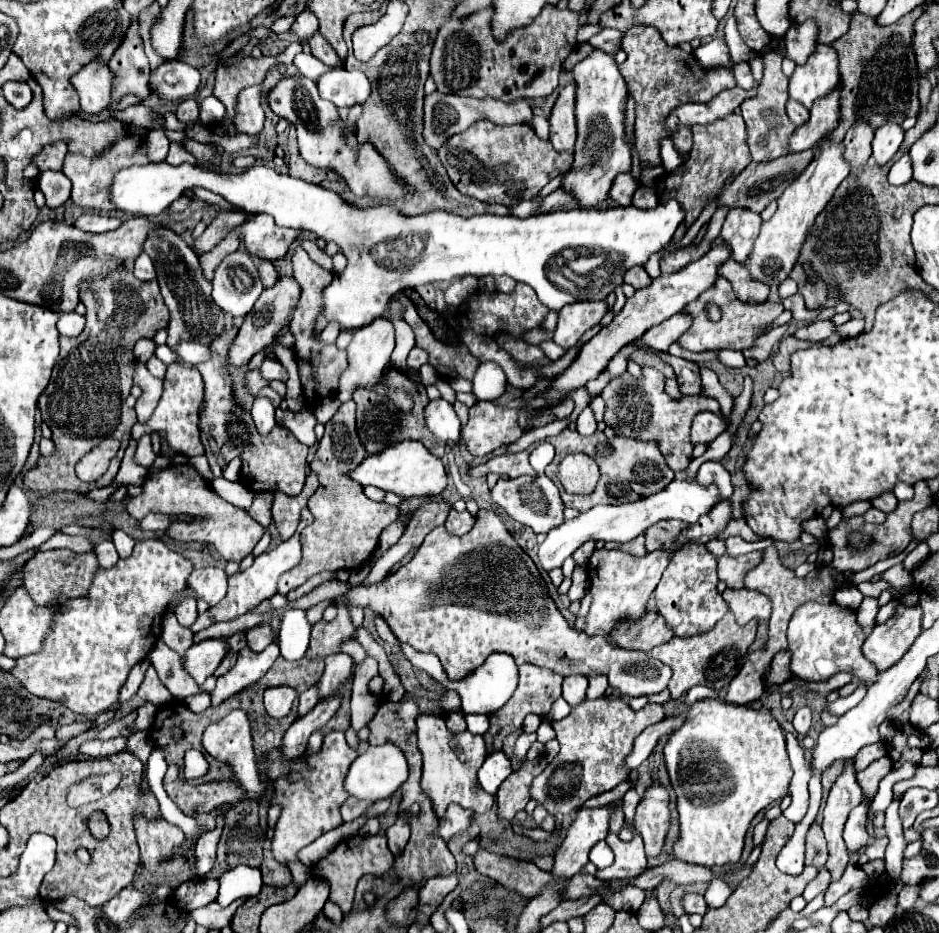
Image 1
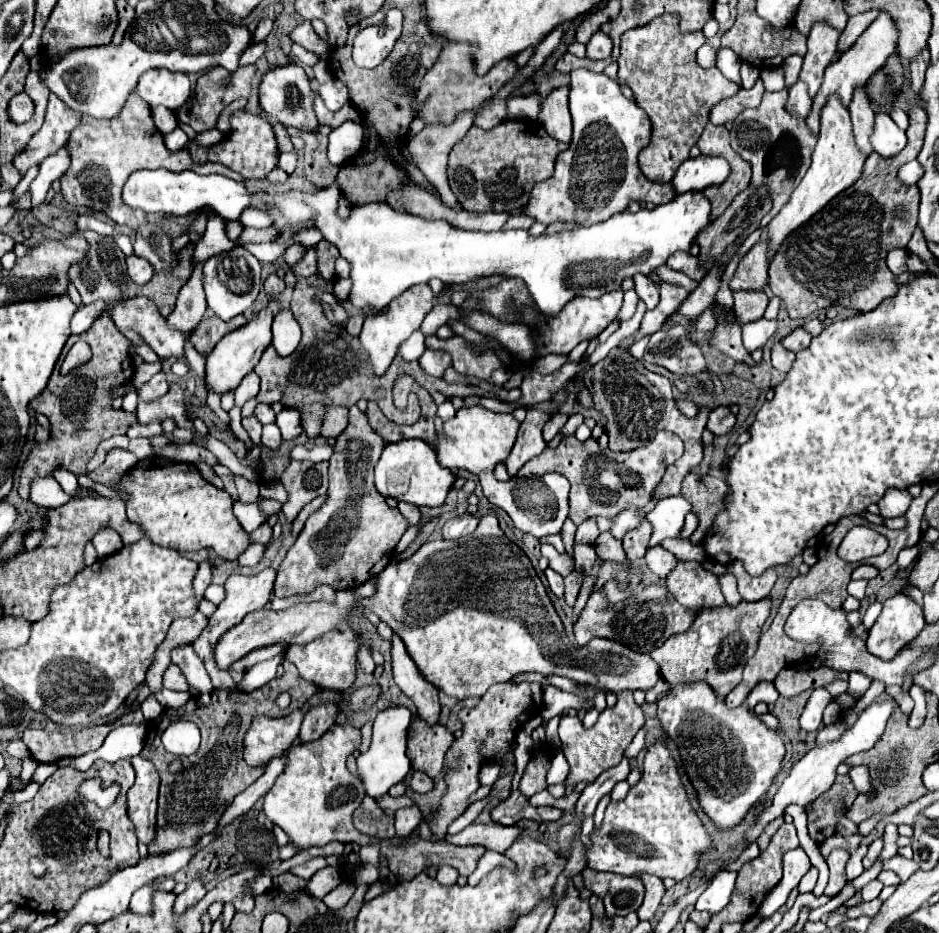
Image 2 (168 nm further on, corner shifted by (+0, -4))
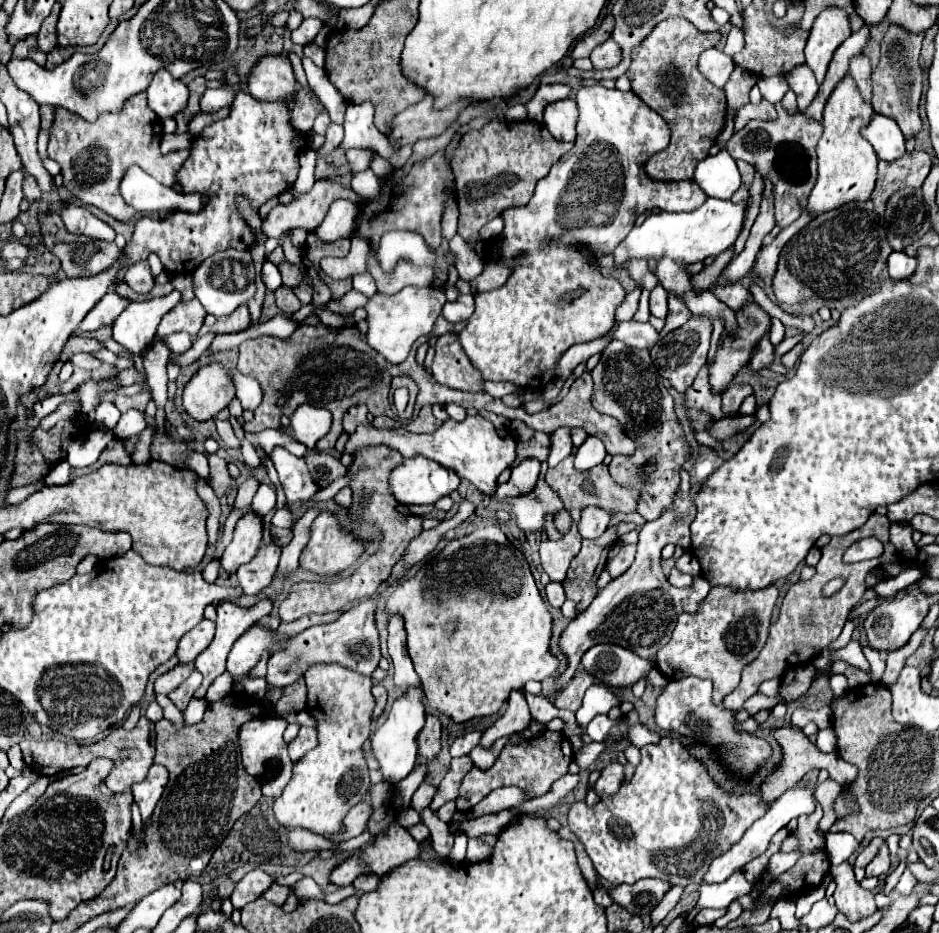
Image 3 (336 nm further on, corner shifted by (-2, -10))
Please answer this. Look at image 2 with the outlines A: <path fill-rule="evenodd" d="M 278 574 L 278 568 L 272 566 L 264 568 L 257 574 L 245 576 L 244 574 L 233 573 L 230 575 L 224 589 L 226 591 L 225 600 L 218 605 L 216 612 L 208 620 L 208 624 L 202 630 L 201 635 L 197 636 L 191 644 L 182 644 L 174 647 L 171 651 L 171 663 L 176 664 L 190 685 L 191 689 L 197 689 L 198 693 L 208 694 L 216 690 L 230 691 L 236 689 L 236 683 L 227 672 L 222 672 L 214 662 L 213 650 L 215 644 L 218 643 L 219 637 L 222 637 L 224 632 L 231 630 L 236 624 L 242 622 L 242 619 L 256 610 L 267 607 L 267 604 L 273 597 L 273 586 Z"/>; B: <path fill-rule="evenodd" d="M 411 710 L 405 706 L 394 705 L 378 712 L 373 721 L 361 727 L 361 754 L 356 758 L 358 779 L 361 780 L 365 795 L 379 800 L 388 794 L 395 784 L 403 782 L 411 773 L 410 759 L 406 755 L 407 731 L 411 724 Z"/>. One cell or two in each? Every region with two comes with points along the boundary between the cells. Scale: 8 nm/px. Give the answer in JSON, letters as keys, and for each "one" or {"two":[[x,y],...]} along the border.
{"A":{"two":[[192,643],[191,646],[202,661],[213,690]]},"B":{"two":[[373,721],[369,745],[361,753]]}}

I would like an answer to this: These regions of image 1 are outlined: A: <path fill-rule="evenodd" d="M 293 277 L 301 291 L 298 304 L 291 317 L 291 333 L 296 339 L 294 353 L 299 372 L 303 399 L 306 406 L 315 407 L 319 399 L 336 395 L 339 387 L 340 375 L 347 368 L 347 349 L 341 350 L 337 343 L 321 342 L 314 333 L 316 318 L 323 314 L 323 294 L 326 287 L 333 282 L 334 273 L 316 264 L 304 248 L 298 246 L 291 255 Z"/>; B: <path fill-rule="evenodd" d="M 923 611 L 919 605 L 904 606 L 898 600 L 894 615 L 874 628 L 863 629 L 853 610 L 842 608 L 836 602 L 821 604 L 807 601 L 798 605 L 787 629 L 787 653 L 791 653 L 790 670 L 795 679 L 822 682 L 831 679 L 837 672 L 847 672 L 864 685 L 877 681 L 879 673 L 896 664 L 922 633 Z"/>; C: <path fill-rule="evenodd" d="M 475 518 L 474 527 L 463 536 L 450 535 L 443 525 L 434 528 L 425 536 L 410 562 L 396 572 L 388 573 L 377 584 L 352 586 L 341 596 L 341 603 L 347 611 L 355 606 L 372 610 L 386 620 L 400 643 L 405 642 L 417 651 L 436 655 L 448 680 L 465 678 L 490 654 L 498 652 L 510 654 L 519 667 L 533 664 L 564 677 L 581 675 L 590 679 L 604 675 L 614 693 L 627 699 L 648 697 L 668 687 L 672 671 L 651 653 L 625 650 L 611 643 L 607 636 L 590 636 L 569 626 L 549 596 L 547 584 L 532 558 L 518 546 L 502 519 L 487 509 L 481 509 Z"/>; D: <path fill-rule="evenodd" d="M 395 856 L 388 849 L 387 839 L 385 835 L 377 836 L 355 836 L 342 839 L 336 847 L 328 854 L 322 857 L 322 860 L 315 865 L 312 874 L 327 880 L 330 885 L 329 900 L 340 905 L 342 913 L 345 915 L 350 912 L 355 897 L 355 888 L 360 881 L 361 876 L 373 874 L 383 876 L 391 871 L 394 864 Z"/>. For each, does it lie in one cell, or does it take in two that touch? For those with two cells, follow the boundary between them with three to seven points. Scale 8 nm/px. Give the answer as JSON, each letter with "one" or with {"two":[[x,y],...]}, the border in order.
{"A":"one","B":{"two":[[868,632],[861,650],[875,666],[878,673]]},"C":"one","D":"one"}

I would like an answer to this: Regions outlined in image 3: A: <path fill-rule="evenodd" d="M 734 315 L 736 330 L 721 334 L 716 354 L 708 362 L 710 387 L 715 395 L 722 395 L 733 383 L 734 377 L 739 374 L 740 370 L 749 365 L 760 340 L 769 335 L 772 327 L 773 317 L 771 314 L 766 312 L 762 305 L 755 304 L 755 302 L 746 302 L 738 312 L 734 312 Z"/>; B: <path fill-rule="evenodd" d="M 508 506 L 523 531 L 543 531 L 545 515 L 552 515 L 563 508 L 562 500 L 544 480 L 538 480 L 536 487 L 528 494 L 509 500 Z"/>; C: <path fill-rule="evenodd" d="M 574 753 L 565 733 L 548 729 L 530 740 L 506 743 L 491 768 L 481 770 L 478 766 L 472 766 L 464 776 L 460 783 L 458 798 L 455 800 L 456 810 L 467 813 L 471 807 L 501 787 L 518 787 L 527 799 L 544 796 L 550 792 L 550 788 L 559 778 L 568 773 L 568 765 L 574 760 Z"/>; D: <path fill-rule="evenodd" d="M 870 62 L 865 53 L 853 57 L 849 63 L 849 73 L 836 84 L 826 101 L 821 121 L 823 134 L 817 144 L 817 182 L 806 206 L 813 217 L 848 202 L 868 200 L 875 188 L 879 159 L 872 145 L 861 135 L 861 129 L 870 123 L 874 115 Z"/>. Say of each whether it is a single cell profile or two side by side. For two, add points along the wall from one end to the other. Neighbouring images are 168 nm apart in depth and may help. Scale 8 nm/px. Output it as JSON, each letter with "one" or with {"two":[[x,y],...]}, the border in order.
{"A":"one","B":"one","C":"one","D":{"two":[[849,73],[857,85],[860,96],[870,103]]}}

